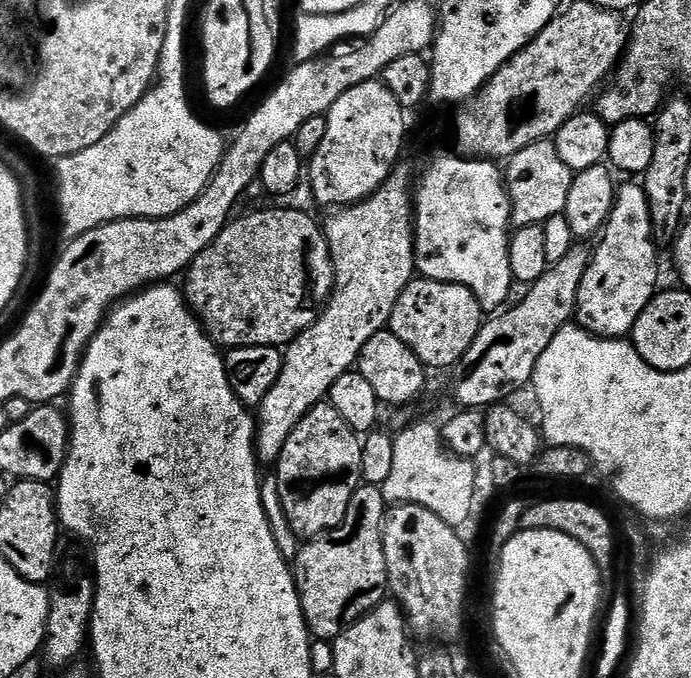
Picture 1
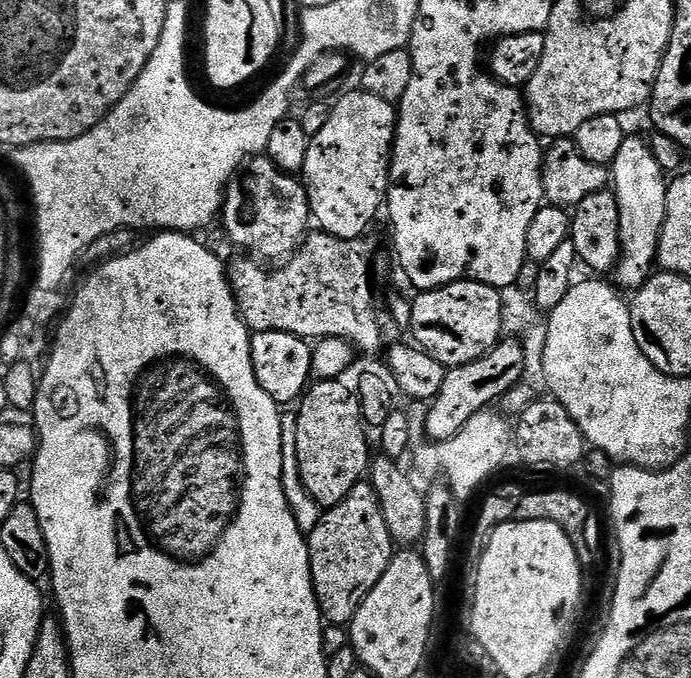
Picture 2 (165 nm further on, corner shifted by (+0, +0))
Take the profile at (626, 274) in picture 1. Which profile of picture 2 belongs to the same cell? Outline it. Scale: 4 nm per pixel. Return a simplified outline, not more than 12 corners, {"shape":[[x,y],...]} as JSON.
{"shape":[[624,138],[610,165],[620,256],[635,290],[658,264],[669,181],[651,143]]}

